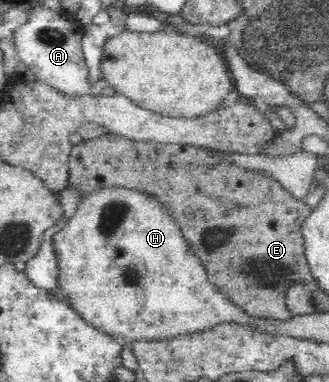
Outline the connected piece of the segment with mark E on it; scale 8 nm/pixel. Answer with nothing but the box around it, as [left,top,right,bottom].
[68,134,313,320]

